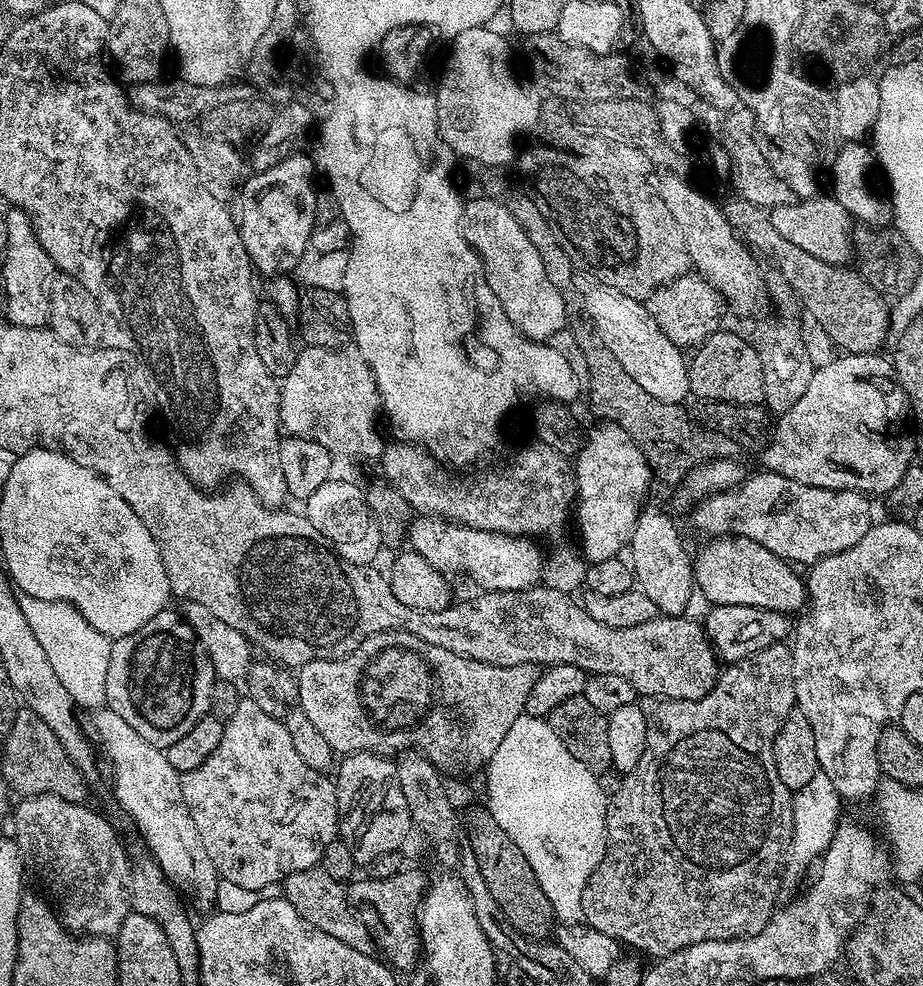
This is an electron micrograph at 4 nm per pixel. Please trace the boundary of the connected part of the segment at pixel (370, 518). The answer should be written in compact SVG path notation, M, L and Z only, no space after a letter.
M333 478L322 482L314 494L306 501L306 515L308 520L328 540L328 547L333 552L348 560L352 564L368 566L379 552L382 552L378 522L374 522L374 514L370 514L370 506L364 497L365 489L351 484L348 480Z

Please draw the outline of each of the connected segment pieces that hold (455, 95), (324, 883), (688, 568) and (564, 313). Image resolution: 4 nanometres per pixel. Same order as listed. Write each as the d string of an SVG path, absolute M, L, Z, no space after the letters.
M470 27L451 41L444 72L436 84L436 121L440 137L452 152L468 161L472 156L484 162L502 162L510 156L514 138L528 129L536 118L536 96L524 90L526 82L514 72L512 52L507 40L492 27Z
M317 866L310 870L298 870L298 874L290 874L282 881L282 896L290 902L290 906L294 906L294 910L298 910L298 914L302 914L302 918L306 918L306 922L310 922L310 926L322 930L322 934L330 934L330 938L338 938L338 942L346 942L359 952L373 951L372 935L359 916L352 911L345 885L330 878L326 870Z
M645 507L634 526L630 545L630 567L634 584L654 602L657 613L665 616L684 616L694 596L694 560L676 529L676 524L664 512Z
M468 200L460 224L464 228L464 237L470 247L480 255L484 264L484 277L498 297L506 318L521 336L528 336L539 342L551 341L555 332L565 331L568 319L568 306L561 285L550 282L546 266L526 230L518 226L514 214L506 210L505 201Z

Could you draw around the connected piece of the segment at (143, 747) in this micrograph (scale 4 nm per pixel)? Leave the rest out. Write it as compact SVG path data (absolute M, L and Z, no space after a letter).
M97 708L91 716L92 728L96 731L95 743L98 748L100 743L105 758L112 763L112 788L116 791L117 802L124 804L141 834L148 839L154 859L164 875L177 885L185 884L190 891L196 892L198 907L211 909L221 878L214 862L210 862L206 846L202 846L202 834L198 826L194 826L190 806L186 806L186 798L182 798L181 773L170 766L165 749L146 742L134 726L129 726L111 708Z

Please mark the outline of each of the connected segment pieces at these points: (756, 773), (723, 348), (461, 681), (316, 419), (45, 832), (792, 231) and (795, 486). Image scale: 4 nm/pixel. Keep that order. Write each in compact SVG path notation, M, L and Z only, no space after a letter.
M781 642L781 643L774 643L774 644L772 644L772 645L771 645L771 646L770 646L770 647L768 647L768 648L766 648L766 649L763 649L763 650L762 650L762 651L761 651L761 652L758 652L758 653L754 653L754 654L753 654L753 655L752 655L752 656L750 656L750 657L747 657L747 658L746 658L746 659L745 659L745 660L741 660L741 662L740 662L740 663L733 663L733 664L732 664L732 665L731 665L731 666L728 666L728 667L725 667L725 668L724 668L724 669L723 669L723 671L721 671L721 673L720 673L720 675L719 675L719 677L718 677L718 679L717 679L717 681L716 681L716 685L714 685L714 687L713 687L713 688L712 688L712 689L711 689L711 690L710 690L710 694L706 694L706 695L705 695L705 696L703 696L703 697L702 697L702 698L698 698L698 699L697 699L697 700L658 700L658 699L655 699L655 698L652 698L652 699L649 699L649 700L648 700L648 701L647 701L647 703L645 703L645 704L644 704L644 705L643 705L643 710L644 710L644 717L645 717L645 718L646 718L646 726L647 726L647 727L648 727L648 729L647 729L647 730L646 730L646 746L645 746L645 747L644 747L644 749L643 749L643 750L642 750L642 758L638 758L638 766L634 766L634 770L633 770L633 771L632 771L632 772L629 772L629 773L627 773L627 775L625 775L625 776L624 776L624 777L623 777L623 780L624 780L624 785L622 785L622 786L621 786L621 788L620 788L620 789L618 789L618 790L617 790L617 792L616 792L616 793L614 793L614 794L613 794L613 793L611 793L611 796L610 796L610 803L609 803L609 806L608 806L608 826L607 826L607 829L606 829L606 847L605 847L605 849L604 849L604 857L603 857L603 858L602 858L602 862L601 862L601 863L600 863L600 865L599 865L599 866L597 866L597 868L596 868L596 869L595 869L595 870L594 870L594 874L590 874L590 878L589 878L589 879L588 879L588 881L587 881L587 882L586 882L586 890L582 890L582 914L583 914L583 915L584 915L584 924L585 924L585 925L587 925L587 927L589 927L589 928L593 928L593 929L594 929L594 930L602 930L602 934L610 934L610 938L614 938L614 939L615 939L615 940L619 940L619 941L620 941L620 943L621 943L621 945L624 945L624 946L627 946L627 947L628 947L628 944L629 944L629 946L630 946L630 947L632 947L632 948L637 948L637 950L638 950L638 951L640 951L640 952L645 952L645 954L646 954L646 955L648 955L648 956L652 956L652 957L651 957L651 958L659 958L659 957L661 957L661 956L669 956L669 955L670 955L670 954L674 954L674 953L675 953L675 952L678 952L678 951L680 951L680 950L682 950L682 949L683 949L683 948L686 948L686 947L688 947L688 946L694 946L694 945L695 945L695 944L698 944L698 943L700 943L700 942L706 942L706 941L707 941L707 940L732 940L732 939L733 939L733 938L735 938L735 937L736 937L736 936L743 936L743 935L745 935L745 934L747 934L747 935L750 935L750 936L753 936L753 935L754 935L754 934L758 934L758 933L759 933L759 932L760 932L760 931L761 931L761 930L762 930L762 926L766 926L766 922L770 922L770 918L771 918L771 917L772 917L772 913L773 913L773 912L775 912L775 911L776 911L776 909L777 909L777 907L778 907L778 901L776 901L776 899L778 899L778 898L779 898L779 896L780 896L780 879L782 879L782 878L783 878L783 876L784 876L784 856L785 856L785 860L786 860L786 857L787 857L787 856L788 856L788 855L789 855L789 852L790 852L790 845L791 845L791 843L792 843L792 798L793 798L793 793L792 793L792 792L791 792L791 791L788 791L788 790L786 790L786 789L785 789L785 786L784 786L784 783L783 783L783 782L782 782L782 778L778 778L778 766L774 766L774 738L775 738L775 737L776 737L776 735L777 735L777 734L778 734L778 730L779 730L779 729L780 729L780 727L781 727L781 726L783 726L783 725L784 725L784 719L785 719L785 718L787 718L787 717L788 717L788 716L789 716L789 715L790 715L790 714L791 714L791 712L793 712L793 711L794 711L794 709L795 709L795 708L796 708L796 695L795 695L795 694L794 694L794 670L793 670L793 669L792 669L792 653L791 653L791 651L790 651L790 648L789 648L789 645L788 645L788 644L787 644L787 643L784 643L784 642Z
M717 330L691 353L687 361L689 390L700 402L717 404L760 404L765 399L760 349L736 332Z
M442 646L435 648L434 652L434 677L442 687L443 704L457 710L461 719L466 720L462 739L466 746L480 748L480 756L476 756L476 760L483 765L492 760L510 726L523 715L526 698L542 673L541 667L534 663L494 667L490 663L456 654L454 650L443 649Z
M304 346L296 353L296 361L290 370L288 376L283 377L280 385L280 426L281 429L288 436L297 436L300 440L313 440L318 446L322 446L334 458L340 456L344 460L372 460L372 462L379 461L381 454L386 447L386 440L376 433L376 415L381 415L382 409L380 406L380 395L376 389L374 382L374 374L370 370L370 366L360 357L355 351L352 350L337 350L335 348L313 348L311 346Z
M25 796L19 803L20 805L17 808L15 805L14 808L14 820L16 816L14 843L20 848L20 855L30 865L31 871L33 868L40 875L41 882L48 887L49 893L47 892L47 895L54 901L55 907L58 909L58 915L64 921L64 927L76 934L95 934L100 938L115 938L122 930L122 922L126 922L129 912L133 911L132 869L134 864L131 859L128 861L128 852L124 849L124 844L120 841L119 834L112 829L111 822L106 817L99 816L94 809L88 808L89 805L87 803L75 804L74 802L66 802L57 796Z
M817 194L811 198L797 199L795 202L780 202L771 209L770 215L774 230L778 230L778 234L782 234L786 242L794 242L794 246L806 250L806 254L814 254L814 258L822 262L839 266L847 265L847 260L853 259L854 221L831 195Z
M760 470L757 476L749 475L736 487L701 501L692 508L690 517L693 526L705 532L708 538L750 538L793 566L811 566L824 556L832 556L835 552L854 546L854 542L861 540L872 529L872 504L873 501L862 492L835 492L829 488L815 488L794 482L782 474Z

